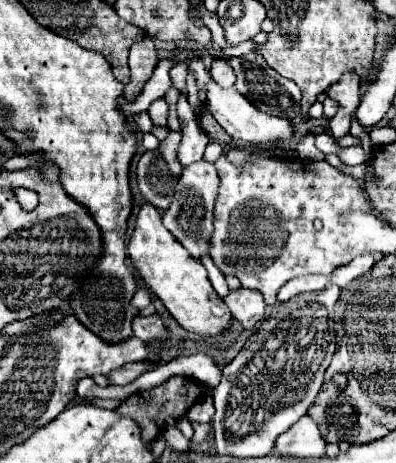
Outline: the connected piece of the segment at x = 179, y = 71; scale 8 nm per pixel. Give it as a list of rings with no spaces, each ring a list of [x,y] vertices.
[[[183,60],[183,62],[177,62],[177,64],[169,70],[169,76],[171,76],[171,84],[173,84],[173,88],[183,86],[183,76],[185,76],[185,72],[187,72],[187,68],[185,68],[185,60]]]

